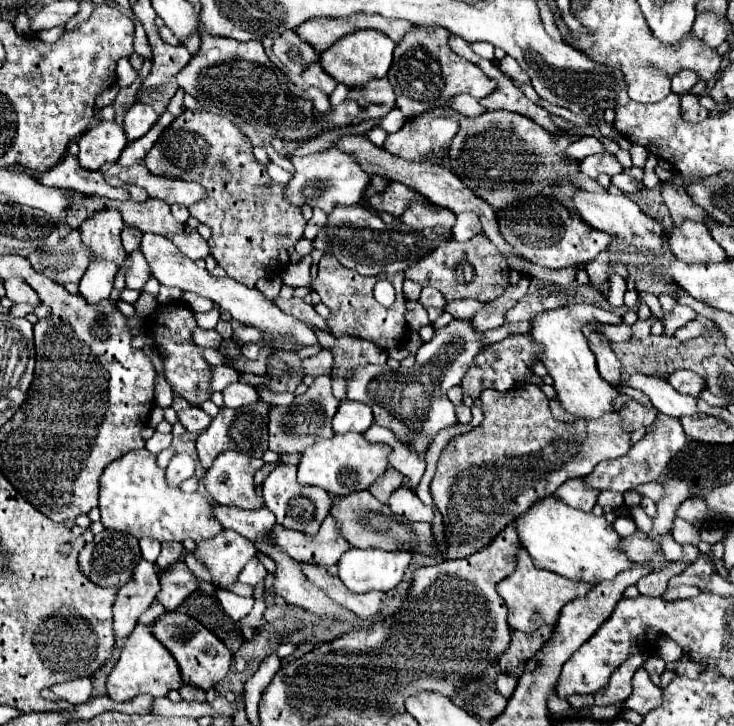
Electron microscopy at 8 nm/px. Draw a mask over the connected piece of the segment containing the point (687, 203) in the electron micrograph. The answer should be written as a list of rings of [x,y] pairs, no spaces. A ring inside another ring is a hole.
[[[666,181],[664,187],[662,187],[662,197],[664,197],[664,203],[670,209],[676,225],[684,223],[686,219],[708,225],[708,219],[710,219],[708,213],[692,203],[692,199],[688,197],[688,193],[682,185],[674,185],[672,181]]]

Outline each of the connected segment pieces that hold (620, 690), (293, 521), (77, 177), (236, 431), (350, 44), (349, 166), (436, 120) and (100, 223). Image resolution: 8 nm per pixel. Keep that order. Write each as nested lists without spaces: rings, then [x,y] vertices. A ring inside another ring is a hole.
[[[636,653],[632,655],[632,659],[624,661],[624,665],[610,677],[610,683],[592,693],[592,695],[572,695],[568,697],[568,703],[574,707],[574,709],[580,709],[580,707],[606,707],[606,705],[612,705],[612,703],[624,703],[630,693],[632,693],[632,677],[634,677],[634,671],[644,663],[646,655],[644,653]]]
[[[280,463],[266,479],[264,479],[264,501],[266,507],[276,515],[276,521],[288,529],[304,531],[304,533],[316,533],[322,525],[324,517],[330,511],[332,499],[330,495],[320,487],[304,487],[296,481],[296,465],[284,465]]]
[[[66,155],[50,171],[36,175],[36,179],[48,187],[70,187],[84,195],[100,195],[106,199],[118,199],[118,201],[130,199],[130,201],[138,201],[138,203],[148,199],[148,193],[142,187],[134,187],[134,185],[112,187],[112,185],[108,185],[100,173],[82,169],[78,165],[78,159],[72,155]]]
[[[264,401],[252,403],[242,409],[226,409],[222,407],[220,413],[212,419],[210,427],[204,429],[198,439],[196,439],[196,451],[200,465],[208,469],[212,461],[222,453],[222,451],[240,451],[250,457],[262,457],[264,451],[268,449],[268,409],[270,405]]]
[[[364,29],[364,31],[356,31],[352,35],[346,35],[344,39],[336,41],[330,49],[326,49],[320,55],[320,65],[338,83],[344,83],[348,87],[356,87],[356,85],[364,85],[372,79],[386,77],[390,63],[392,63],[394,47],[396,47],[396,43],[388,35]]]
[[[326,149],[322,153],[296,157],[294,167],[296,167],[296,173],[284,189],[284,201],[296,207],[302,207],[302,205],[320,207],[326,213],[330,213],[336,205],[358,205],[370,181],[370,175],[364,173],[362,167],[348,153],[342,153],[338,149]]]
[[[422,113],[418,117],[412,117],[404,123],[404,127],[392,135],[386,137],[384,141],[384,149],[396,157],[408,159],[408,161],[416,161],[422,159],[422,153],[428,151],[442,151],[444,145],[452,143],[452,137],[458,133],[458,121],[450,119],[450,117],[432,117],[428,113]]]
[[[100,211],[94,217],[86,219],[80,227],[80,233],[82,243],[90,249],[90,261],[102,257],[120,265],[128,255],[120,239],[124,227],[126,225],[118,211]]]

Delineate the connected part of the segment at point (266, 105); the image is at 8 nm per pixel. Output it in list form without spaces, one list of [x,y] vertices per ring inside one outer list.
[[[198,23],[198,35],[200,35],[200,51],[192,55],[188,65],[176,75],[176,83],[180,89],[196,97],[204,107],[208,109],[224,109],[234,115],[240,115],[242,119],[250,121],[250,125],[260,133],[264,139],[304,139],[312,131],[312,125],[316,123],[314,119],[314,105],[310,99],[304,99],[304,89],[296,87],[264,53],[264,47],[260,41],[236,41],[236,39],[226,39],[218,35],[208,35]]]

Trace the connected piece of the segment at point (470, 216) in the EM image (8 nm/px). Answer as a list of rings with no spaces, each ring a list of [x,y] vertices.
[[[460,213],[456,219],[456,225],[452,229],[454,239],[468,241],[478,233],[482,233],[482,225],[480,225],[480,219],[476,219],[476,213]]]

